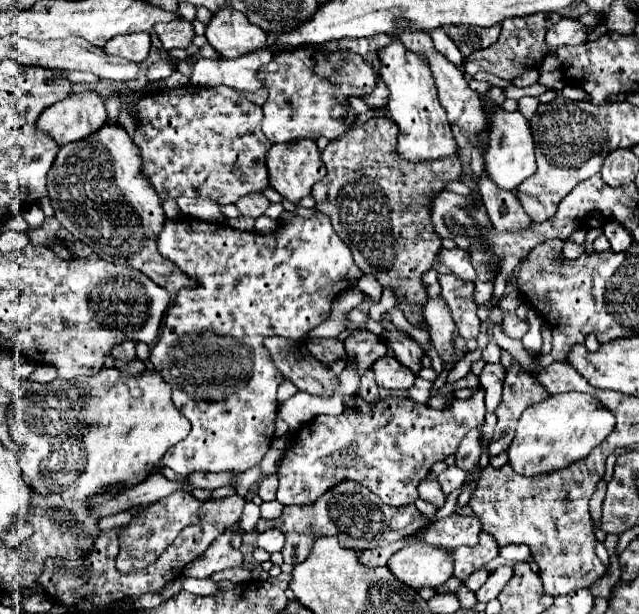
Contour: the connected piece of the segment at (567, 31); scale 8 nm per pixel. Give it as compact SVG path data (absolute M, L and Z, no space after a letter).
M561 19L555 27L551 27L545 35L547 53L555 53L563 45L581 45L587 41L585 27L577 19Z

